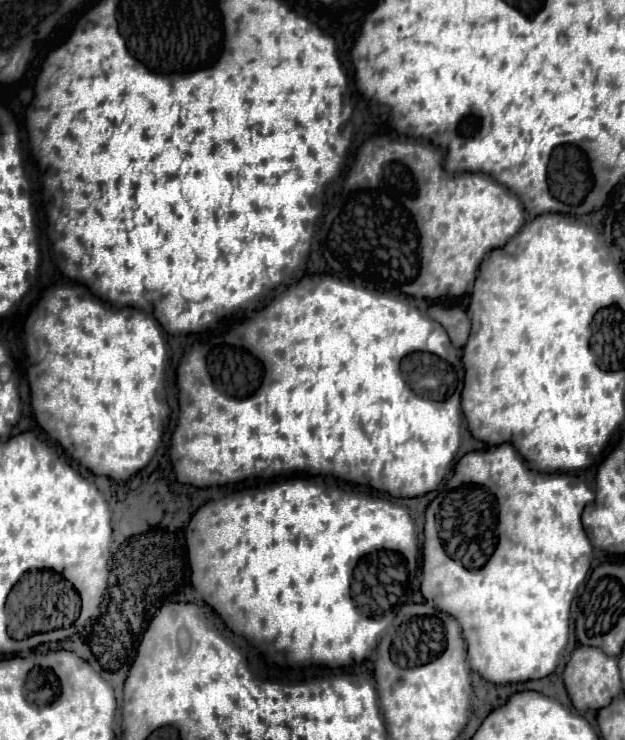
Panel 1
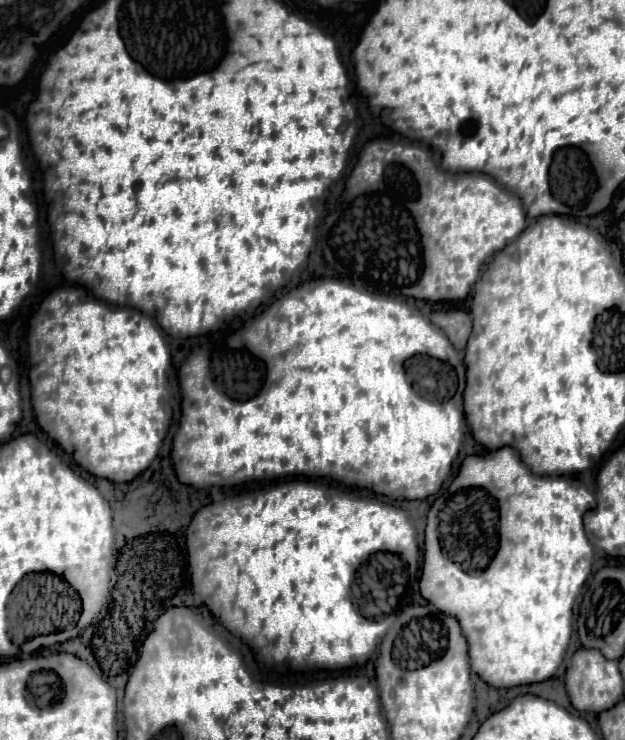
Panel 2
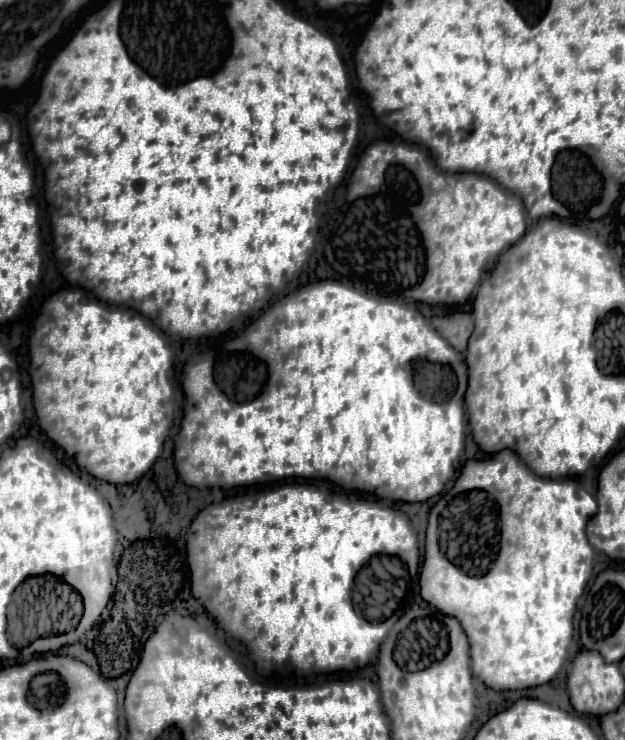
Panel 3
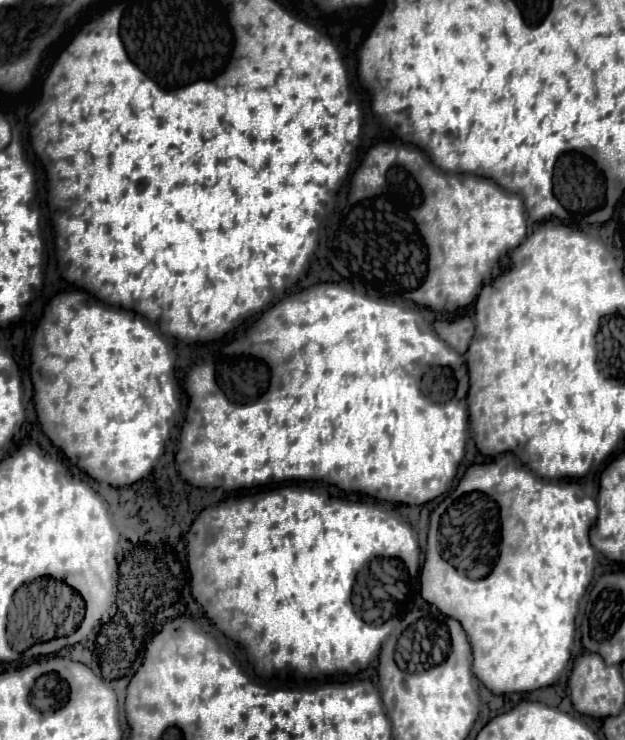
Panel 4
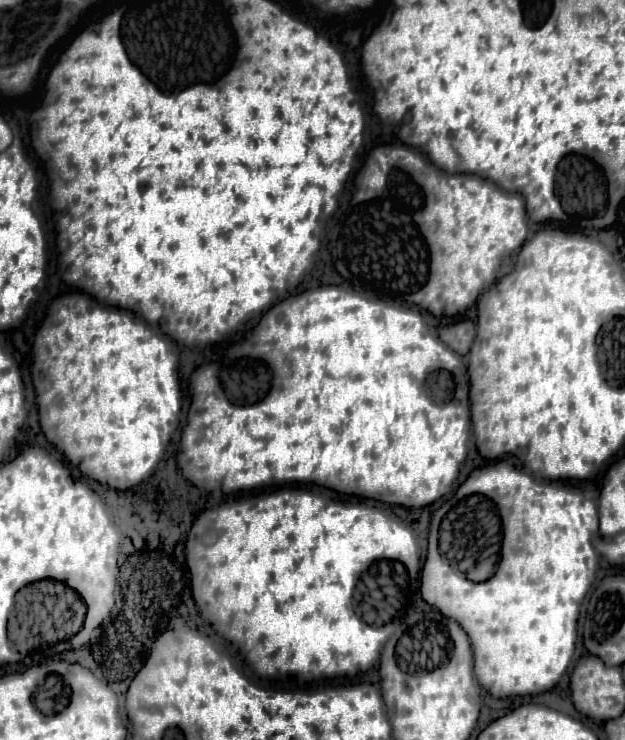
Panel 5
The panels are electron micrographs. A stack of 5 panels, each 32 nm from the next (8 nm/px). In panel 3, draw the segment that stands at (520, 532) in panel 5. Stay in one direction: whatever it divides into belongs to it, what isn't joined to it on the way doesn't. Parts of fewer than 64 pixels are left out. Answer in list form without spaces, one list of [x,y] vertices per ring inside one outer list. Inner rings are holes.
[[[502,450],[488,460],[468,460],[454,486],[432,506],[420,594],[440,612],[460,620],[470,642],[472,672],[486,686],[518,690],[556,678],[568,656],[576,600],[592,574],[594,550],[586,538],[586,522],[594,514],[596,500],[580,482],[574,478],[540,478],[512,450]]]

